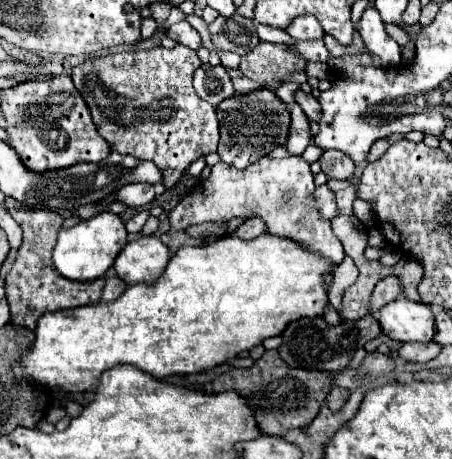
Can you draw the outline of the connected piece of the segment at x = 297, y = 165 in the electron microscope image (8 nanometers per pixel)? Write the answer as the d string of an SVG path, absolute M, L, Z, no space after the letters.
M263 156L245 170L217 162L211 168L211 174L205 180L199 180L193 190L179 200L179 204L169 212L169 218L173 228L185 230L187 226L199 222L259 216L265 220L271 234L299 242L299 246L327 258L333 266L339 266L343 262L343 244L333 234L331 222L323 220L315 210L315 202L311 198L313 190L313 174L301 156L287 156L281 160Z

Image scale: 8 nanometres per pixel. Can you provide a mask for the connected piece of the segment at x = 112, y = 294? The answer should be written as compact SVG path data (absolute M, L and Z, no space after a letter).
M105 276L105 286L103 286L103 296L101 300L103 302L113 302L115 298L119 298L123 292L125 292L127 284L117 278L117 276Z

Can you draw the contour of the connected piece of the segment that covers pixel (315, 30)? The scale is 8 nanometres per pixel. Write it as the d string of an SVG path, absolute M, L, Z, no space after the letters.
M305 14L305 16L295 18L285 32L287 32L291 38L295 38L295 40L321 40L321 38L325 36L321 24L319 24L317 18L311 16L311 14Z

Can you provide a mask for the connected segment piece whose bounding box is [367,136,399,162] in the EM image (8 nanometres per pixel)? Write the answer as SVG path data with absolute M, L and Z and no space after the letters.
M389 136L387 140L379 140L379 142L375 142L373 146L371 146L371 152L369 152L369 156L367 156L367 160L369 162L375 162L375 160L379 160L385 152L387 152L387 148L395 142L395 140L399 140L399 136Z

